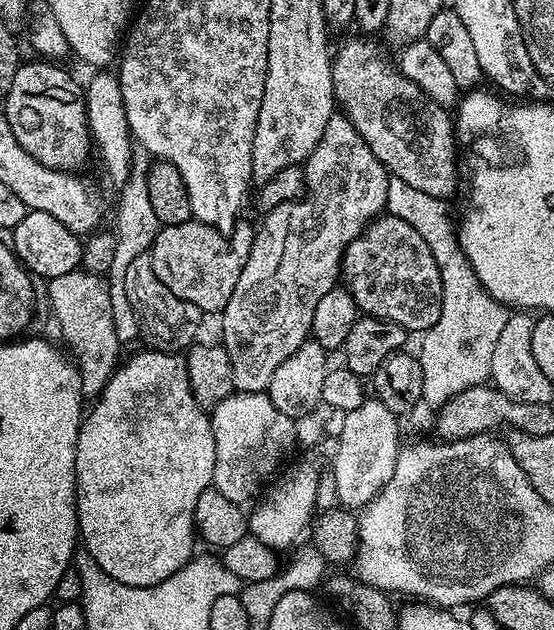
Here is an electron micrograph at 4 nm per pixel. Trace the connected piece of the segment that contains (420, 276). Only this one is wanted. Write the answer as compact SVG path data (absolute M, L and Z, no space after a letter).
M385 212L373 218L344 249L340 273L361 315L390 320L409 332L425 332L442 312L442 277L434 255L418 232L398 216Z

